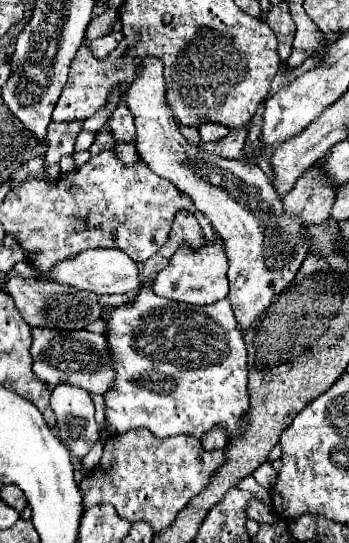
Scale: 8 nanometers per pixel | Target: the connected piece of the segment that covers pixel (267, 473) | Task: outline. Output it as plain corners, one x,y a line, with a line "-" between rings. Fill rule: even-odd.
266,462
266,464
262,464
262,466
254,472
254,478
256,478
258,484
262,484
264,488
270,490
272,484
274,484
274,480
276,480
276,470
272,468
270,462

